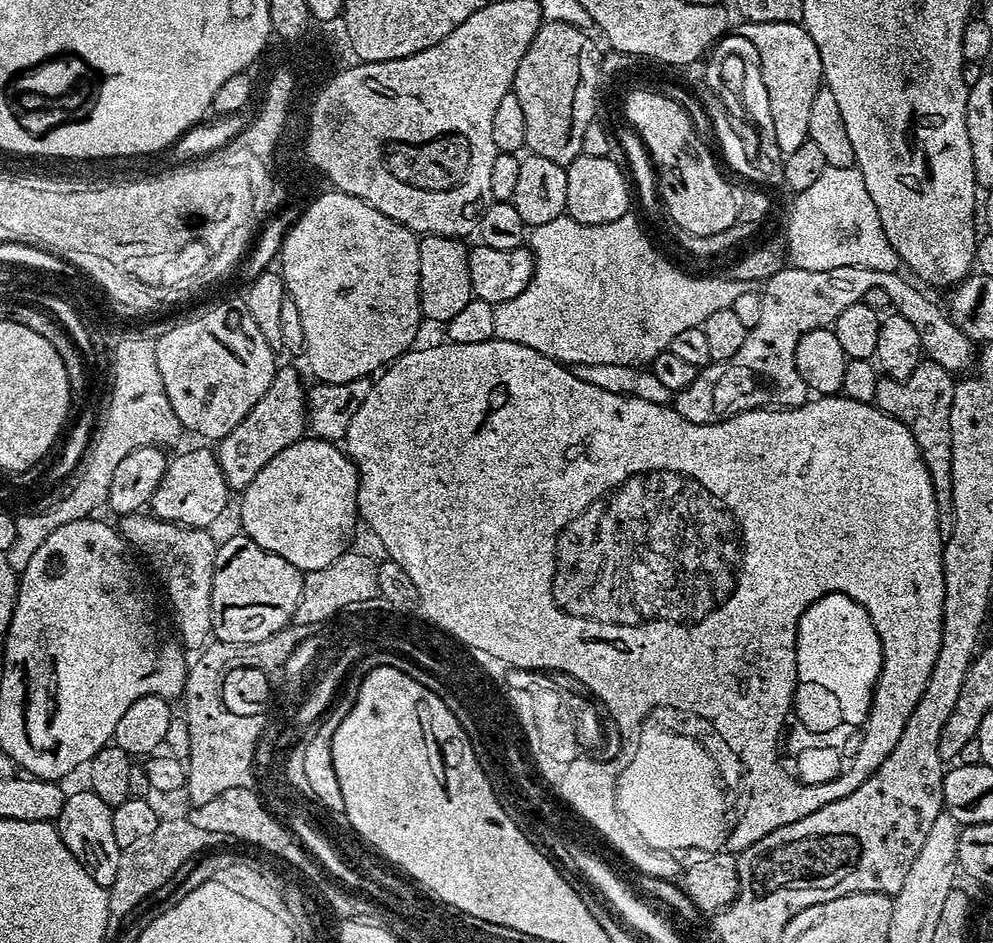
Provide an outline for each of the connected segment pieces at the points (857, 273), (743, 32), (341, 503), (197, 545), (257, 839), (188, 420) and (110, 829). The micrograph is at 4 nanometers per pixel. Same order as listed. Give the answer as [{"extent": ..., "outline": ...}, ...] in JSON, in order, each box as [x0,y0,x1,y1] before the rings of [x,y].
[{"extent":[675,266,974,424],"outline":[[[785,266],[778,270],[778,274],[763,281],[761,317],[756,326],[748,329],[746,342],[742,342],[738,354],[729,360],[713,360],[699,369],[694,382],[690,382],[686,390],[675,393],[676,412],[691,424],[718,424],[751,408],[779,410],[807,404],[810,393],[794,362],[798,338],[815,328],[835,325],[838,314],[842,314],[846,306],[861,303],[866,290],[874,286],[885,289],[896,312],[914,325],[920,336],[923,355],[931,363],[953,374],[963,373],[963,368],[973,363],[974,341],[954,326],[941,305],[932,302],[916,288],[915,283],[910,284],[900,275],[899,271],[870,270],[862,266],[838,266],[835,270],[802,270]]]},{"extent":[739,23,824,157],"outline":[[[741,23],[739,27],[741,38],[749,40],[756,47],[755,59],[760,66],[765,92],[770,98],[771,120],[774,121],[778,148],[783,157],[794,154],[794,150],[798,150],[802,142],[809,140],[810,109],[814,102],[814,94],[818,94],[824,79],[818,46],[814,46],[814,38],[810,38],[803,23]]]},{"extent":[240,438,360,573],"outline":[[[302,438],[280,454],[274,454],[250,486],[242,489],[244,496],[240,500],[240,524],[243,535],[248,536],[262,550],[270,550],[278,554],[278,558],[286,558],[290,566],[300,569],[301,573],[322,570],[322,566],[330,566],[334,558],[349,551],[352,531],[358,525],[358,486],[360,474],[352,463],[351,456],[339,443],[319,438]]]},{"extent":[118,511,218,653],"outline":[[[143,511],[121,515],[119,520],[118,531],[125,545],[132,547],[133,544],[148,559],[149,566],[164,583],[164,592],[168,595],[168,604],[172,607],[172,616],[180,631],[179,643],[189,653],[206,647],[208,640],[213,639],[210,590],[214,582],[218,540],[211,536],[213,533],[209,529],[188,528],[172,520],[160,520]]]},{"extent":[192,788,309,869],"outline":[[[238,788],[231,794],[223,796],[207,807],[201,807],[199,812],[192,814],[192,820],[205,830],[214,830],[221,838],[233,836],[244,844],[257,844],[276,856],[281,856],[293,869],[299,864],[304,864],[304,857],[309,853],[294,839],[291,831],[269,811],[264,803],[261,793],[252,788]]]},{"extent":[155,304,278,442],"outline":[[[220,304],[217,308],[208,308],[201,316],[196,316],[193,320],[184,320],[181,324],[176,324],[173,328],[168,328],[160,337],[155,337],[156,361],[158,362],[158,374],[162,374],[162,386],[166,386],[166,398],[170,398],[170,406],[174,406],[174,414],[178,418],[181,429],[197,432],[200,436],[212,440],[208,442],[218,442],[266,394],[270,387],[270,382],[274,378],[278,361],[277,353],[262,338],[262,330],[258,330],[254,318],[244,311],[243,307],[227,308]]]},{"extent":[54,790,122,889],"outline":[[[90,790],[83,791],[76,792],[73,796],[72,793],[65,795],[64,805],[54,823],[62,842],[66,842],[66,850],[70,850],[74,858],[78,858],[86,874],[90,874],[90,878],[94,878],[98,886],[109,889],[114,878],[118,878],[118,862],[122,851],[118,841],[114,839],[113,808],[106,802],[102,802],[98,794]]]}]

